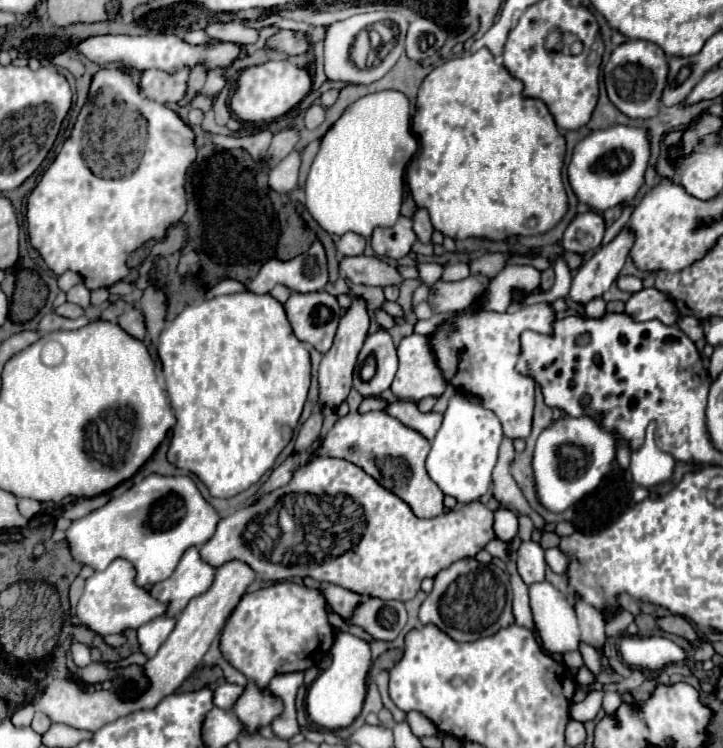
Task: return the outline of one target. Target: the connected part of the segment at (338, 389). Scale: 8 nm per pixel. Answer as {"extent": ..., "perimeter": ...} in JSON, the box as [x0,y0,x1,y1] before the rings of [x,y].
{"extent":[319,296,371,408],"perimeter":[[[353,296],[351,306],[345,310],[345,314],[339,322],[335,342],[333,342],[331,350],[323,356],[321,366],[319,366],[319,394],[321,394],[321,404],[325,408],[337,408],[347,398],[347,394],[351,390],[351,382],[353,382],[353,368],[355,368],[357,356],[363,348],[363,342],[367,338],[369,324],[371,324],[371,318],[369,318],[367,300],[363,296]]]}

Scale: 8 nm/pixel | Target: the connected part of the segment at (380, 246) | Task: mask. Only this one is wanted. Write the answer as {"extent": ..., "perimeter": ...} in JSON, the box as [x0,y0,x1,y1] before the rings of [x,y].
{"extent":[371,216,417,260],"perimeter":[[[399,216],[399,220],[389,228],[375,228],[371,246],[377,252],[377,256],[401,260],[411,252],[411,246],[415,244],[417,236],[413,232],[413,222],[405,216]]]}

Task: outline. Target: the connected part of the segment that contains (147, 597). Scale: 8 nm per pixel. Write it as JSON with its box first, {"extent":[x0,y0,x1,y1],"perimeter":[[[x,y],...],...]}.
{"extent":[77,560,167,634],"perimeter":[[[115,560],[103,572],[95,572],[85,582],[83,596],[77,604],[79,622],[97,634],[117,634],[125,630],[137,630],[139,626],[167,614],[167,604],[155,600],[145,588],[135,584],[135,568],[127,560]]]}

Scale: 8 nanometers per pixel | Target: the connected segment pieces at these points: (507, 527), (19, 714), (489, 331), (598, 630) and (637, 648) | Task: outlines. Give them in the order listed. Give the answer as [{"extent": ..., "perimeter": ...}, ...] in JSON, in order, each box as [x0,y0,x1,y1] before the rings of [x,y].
[{"extent":[493,510,519,540],"perimeter":[[[497,510],[493,528],[495,528],[495,534],[497,534],[499,540],[511,540],[519,530],[517,516],[513,512],[509,512],[509,510]]]},{"extent":[11,703,34,728],"perimeter":[[[28,703],[27,706],[19,707],[19,710],[11,716],[11,722],[17,728],[27,728],[32,722],[34,713],[34,707],[31,706],[31,703]]]},{"extent":[431,304,555,440],"perimeter":[[[531,304],[513,314],[481,312],[471,316],[461,310],[453,324],[443,324],[431,336],[437,364],[445,380],[453,382],[453,386],[461,386],[463,390],[481,396],[483,406],[495,412],[495,416],[503,424],[503,434],[511,440],[529,436],[535,400],[533,380],[529,380],[515,368],[519,358],[519,336],[523,330],[549,332],[553,318],[555,312],[549,304]]]},{"extent":[575,600,605,648],"perimeter":[[[583,600],[575,602],[575,612],[579,618],[583,642],[593,644],[597,648],[603,648],[603,644],[605,644],[605,618],[603,618],[603,614]]]},{"extent":[619,636,685,672],"perimeter":[[[623,636],[619,652],[629,666],[651,672],[657,672],[667,664],[685,660],[685,652],[665,636]]]}]

